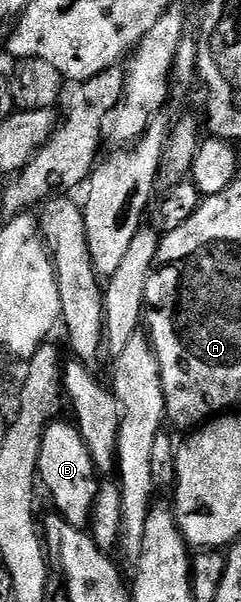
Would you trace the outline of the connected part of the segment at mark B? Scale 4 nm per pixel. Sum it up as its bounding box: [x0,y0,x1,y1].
[38,418,100,529]

